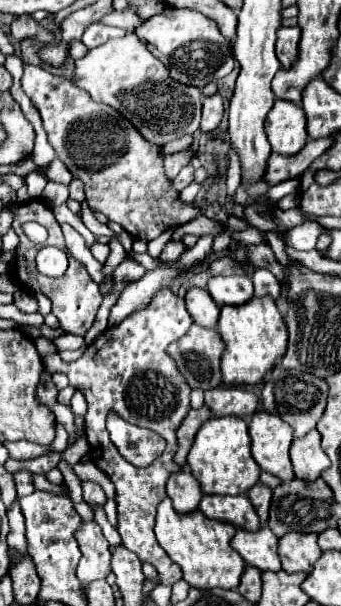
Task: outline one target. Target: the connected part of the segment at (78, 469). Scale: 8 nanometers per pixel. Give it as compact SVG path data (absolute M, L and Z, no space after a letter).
M77 462L77 464L73 466L73 470L75 470L75 474L77 474L79 478L97 482L97 484L105 490L105 494L107 494L109 498L115 498L115 486L113 486L111 480L105 476L105 472L103 472L101 468L97 468L93 462L85 462L85 464Z

